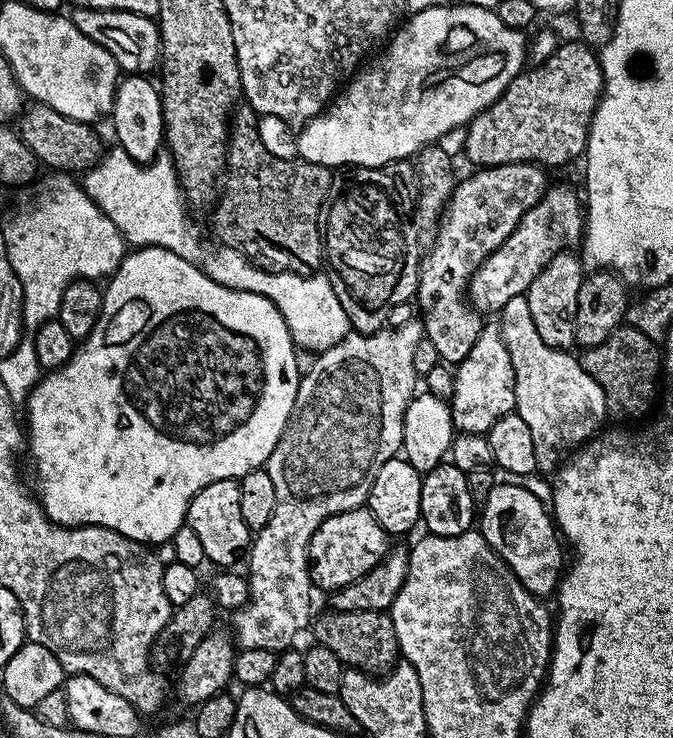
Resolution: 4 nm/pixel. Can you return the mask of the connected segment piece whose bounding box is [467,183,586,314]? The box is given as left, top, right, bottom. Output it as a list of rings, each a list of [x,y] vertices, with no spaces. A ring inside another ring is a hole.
[[[553,183],[542,194],[542,198],[518,222],[518,226],[482,262],[482,266],[472,276],[468,284],[467,297],[473,308],[481,314],[498,314],[510,302],[510,298],[518,298],[527,293],[530,282],[538,278],[538,274],[554,257],[561,255],[565,250],[581,243],[586,227],[586,208],[582,203],[582,196],[575,192],[568,184]]]

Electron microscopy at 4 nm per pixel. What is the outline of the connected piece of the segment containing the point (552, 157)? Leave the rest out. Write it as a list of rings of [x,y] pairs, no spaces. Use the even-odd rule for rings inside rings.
[[[573,38],[569,44],[561,43],[554,50],[554,54],[550,54],[550,58],[546,58],[546,62],[519,72],[510,82],[510,86],[506,86],[504,93],[489,108],[483,108],[473,120],[468,121],[466,125],[468,132],[466,134],[463,155],[465,157],[469,156],[474,162],[473,165],[486,168],[493,168],[495,164],[527,164],[529,162],[541,166],[549,166],[548,164],[564,164],[567,160],[574,159],[575,156],[583,157],[588,146],[588,131],[592,125],[592,116],[596,112],[602,93],[604,93],[604,75],[602,74],[599,55],[589,45],[576,38]]]

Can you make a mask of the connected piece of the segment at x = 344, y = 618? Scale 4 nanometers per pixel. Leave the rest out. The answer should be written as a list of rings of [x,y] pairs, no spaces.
[[[374,610],[365,612],[327,611],[321,616],[319,613],[315,617],[310,632],[316,635],[315,643],[332,650],[344,666],[357,668],[359,672],[383,674],[397,663],[400,646],[394,632],[394,622],[388,612],[375,612]]]

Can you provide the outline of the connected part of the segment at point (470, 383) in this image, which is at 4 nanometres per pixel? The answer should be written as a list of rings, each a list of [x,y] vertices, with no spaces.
[[[485,323],[481,327],[478,342],[474,342],[463,362],[455,365],[454,375],[456,381],[450,407],[452,421],[461,433],[487,434],[498,418],[515,409],[514,366],[510,362],[510,350],[506,350],[499,323]]]

